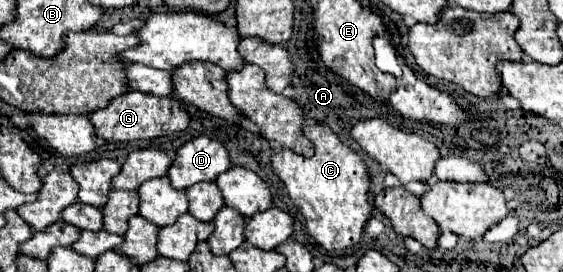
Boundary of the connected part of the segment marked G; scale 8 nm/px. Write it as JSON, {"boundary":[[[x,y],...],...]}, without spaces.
{"boundary":[[[126,91],[114,97],[106,109],[88,113],[88,119],[94,125],[94,131],[104,141],[134,141],[134,139],[154,139],[162,135],[170,135],[188,127],[188,113],[182,109],[176,97],[156,97],[140,91]]]}

